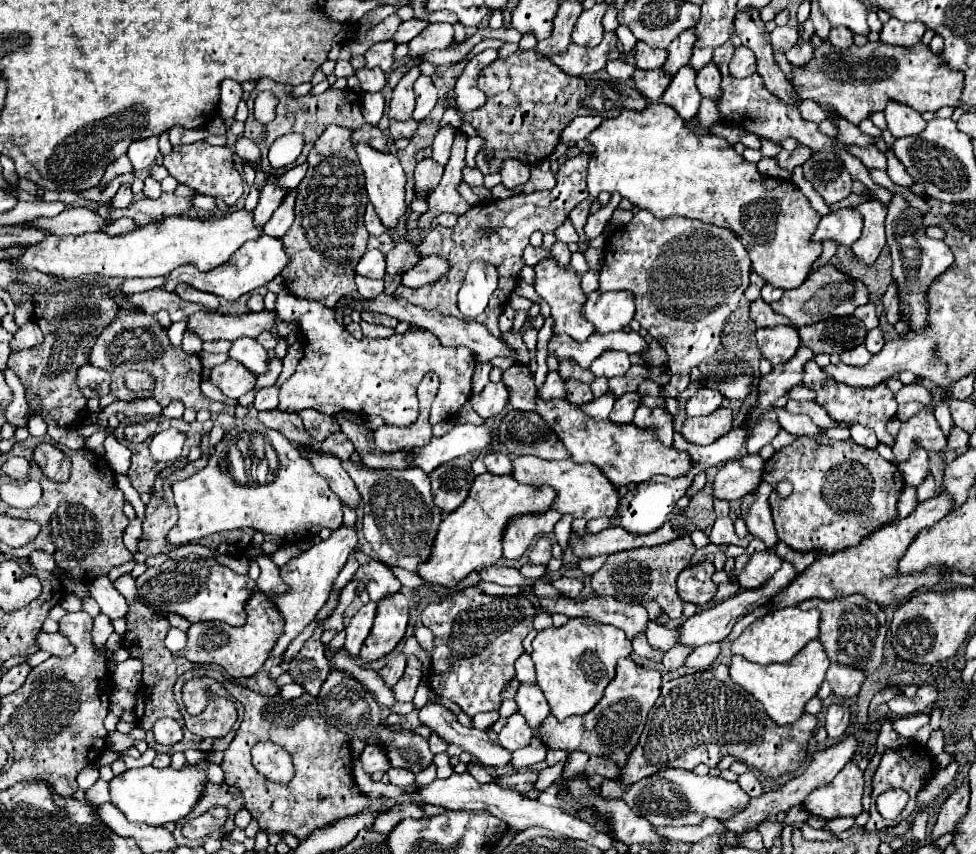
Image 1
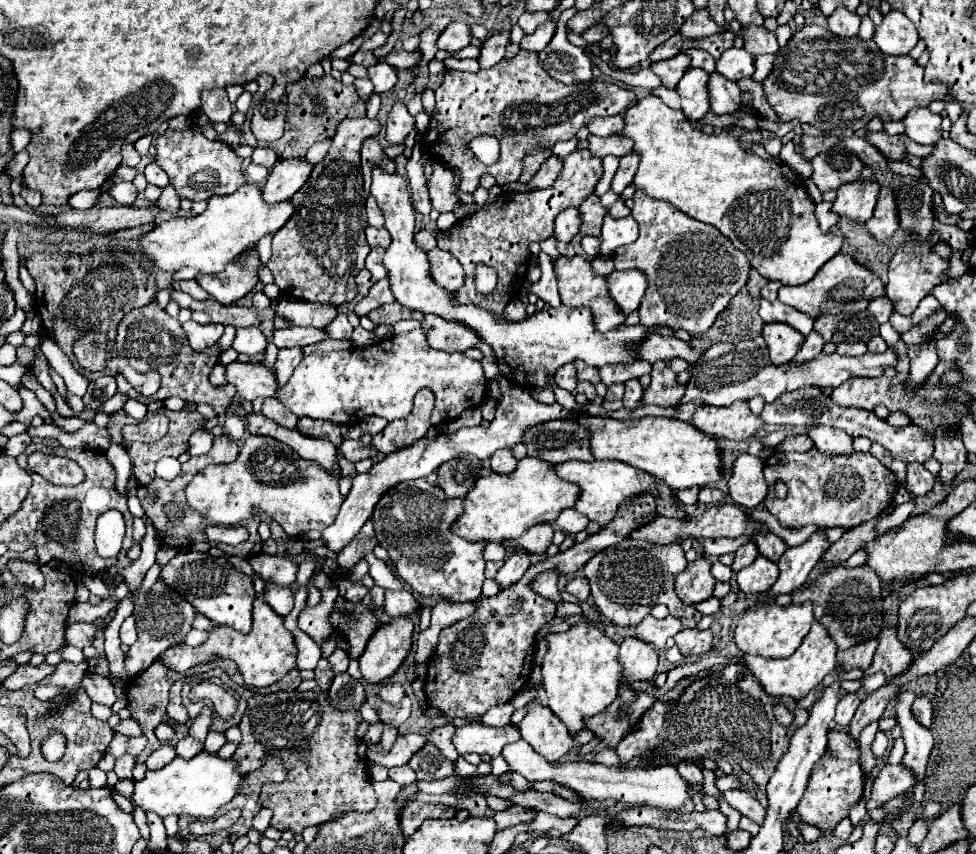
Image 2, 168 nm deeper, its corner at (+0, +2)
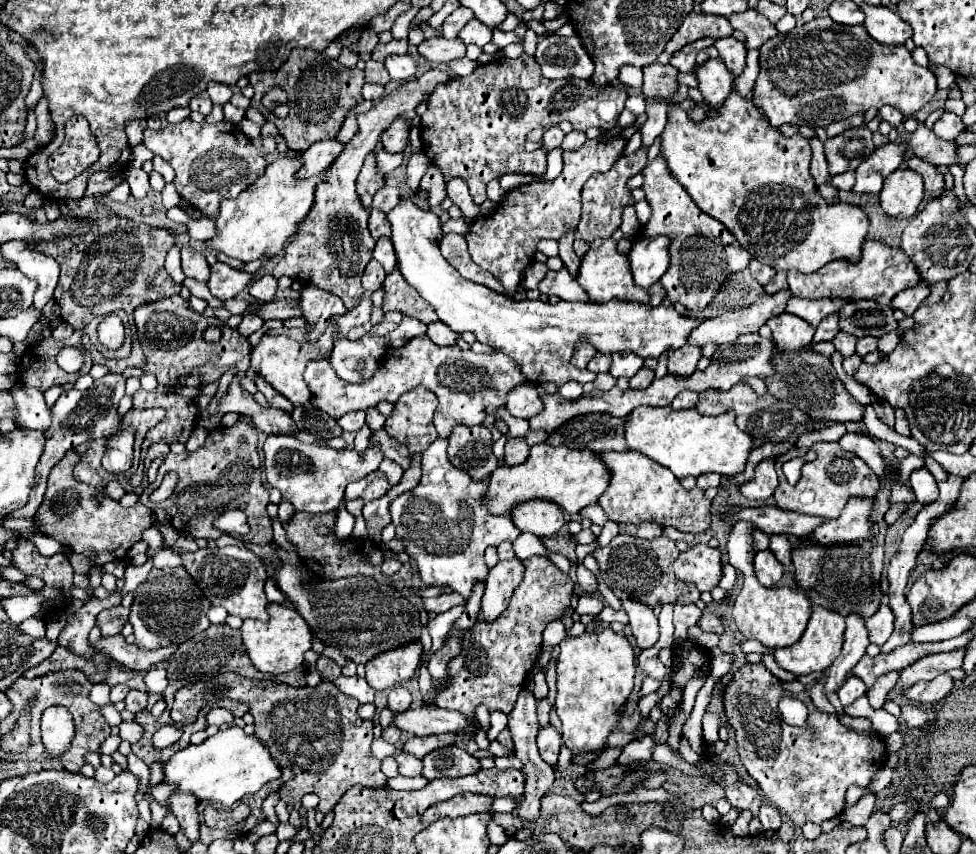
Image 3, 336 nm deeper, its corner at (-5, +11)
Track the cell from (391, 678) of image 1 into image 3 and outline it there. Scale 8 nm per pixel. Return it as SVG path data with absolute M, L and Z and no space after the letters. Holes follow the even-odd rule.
M397 686L389 692L389 702L387 702L387 708L393 710L393 712L403 712L407 710L411 704L411 694L405 686Z

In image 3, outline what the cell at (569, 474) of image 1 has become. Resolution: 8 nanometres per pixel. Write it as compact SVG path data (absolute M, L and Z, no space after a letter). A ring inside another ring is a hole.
M603 452L603 462L611 470L611 482L603 496L599 498L599 506L605 510L607 518L623 524L641 524L641 522L657 522L661 526L675 526L681 532L701 534L711 526L711 500L705 498L701 488L685 490L679 480L669 472L669 468L641 456L639 452Z

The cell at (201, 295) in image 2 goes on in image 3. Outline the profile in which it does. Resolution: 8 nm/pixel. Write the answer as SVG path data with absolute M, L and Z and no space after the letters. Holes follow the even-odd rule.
M185 246L181 250L181 260L183 260L183 272L189 278L195 278L199 282L207 282L209 278L209 264L205 260L205 256L197 250L193 250L191 246Z

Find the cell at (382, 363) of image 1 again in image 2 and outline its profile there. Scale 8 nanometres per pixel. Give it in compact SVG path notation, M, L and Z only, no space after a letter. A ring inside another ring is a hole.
M414 329L408 333L394 335L390 339L382 339L376 345L368 347L350 347L346 351L332 351L326 355L312 353L300 361L294 369L290 381L280 389L278 399L288 407L296 417L312 417L312 419L328 419L340 425L358 423L366 415L378 415L388 421L404 419L412 411L414 393L422 387L428 387L436 395L438 403L438 423L456 419L464 409L480 405L486 395L486 377L480 361L466 357L464 353L444 353L436 351L428 345L424 329Z

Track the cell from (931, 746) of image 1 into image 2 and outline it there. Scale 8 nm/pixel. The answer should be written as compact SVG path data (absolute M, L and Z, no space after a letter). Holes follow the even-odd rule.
M924 695L916 697L912 703L912 713L918 723L922 723L928 729L932 727L932 703L928 697L924 697Z

